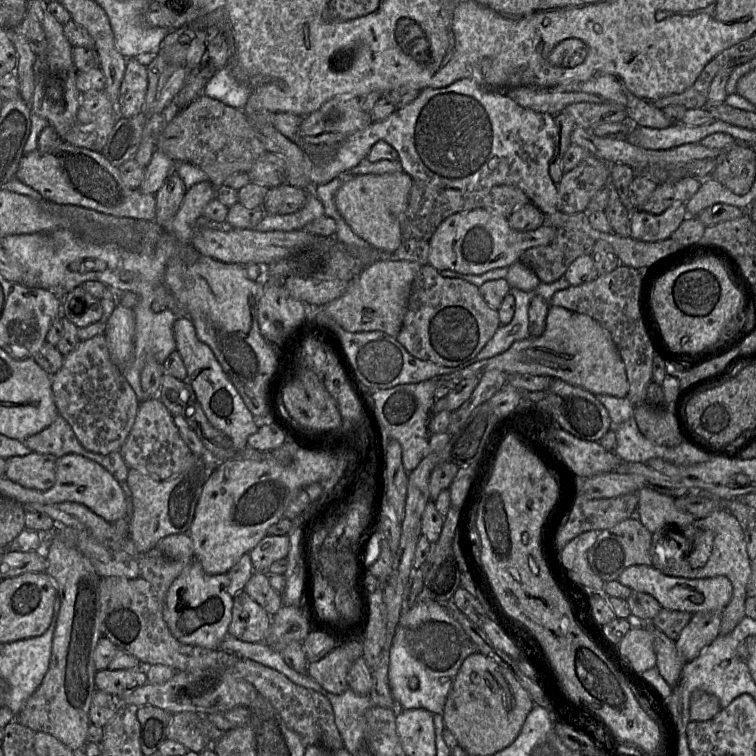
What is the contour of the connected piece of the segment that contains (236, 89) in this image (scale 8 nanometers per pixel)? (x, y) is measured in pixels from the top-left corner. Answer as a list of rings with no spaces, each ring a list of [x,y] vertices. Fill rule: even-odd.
[[[229,65],[217,70],[203,89],[203,95],[239,110],[243,110],[251,92],[233,75]]]

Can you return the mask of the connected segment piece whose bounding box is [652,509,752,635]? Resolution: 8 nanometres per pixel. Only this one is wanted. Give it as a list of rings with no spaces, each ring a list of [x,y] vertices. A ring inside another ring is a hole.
[[[725,509],[717,510],[705,518],[697,519],[692,525],[686,527],[694,531],[690,535],[685,535],[687,555],[683,555],[679,560],[675,560],[674,563],[671,563],[671,561],[670,563],[665,563],[664,557],[663,561],[660,561],[660,557],[653,553],[652,566],[673,577],[688,579],[727,577],[732,584],[733,595],[721,613],[720,635],[729,634],[746,616],[746,585],[751,574],[752,564],[748,557],[745,543],[746,527]]]

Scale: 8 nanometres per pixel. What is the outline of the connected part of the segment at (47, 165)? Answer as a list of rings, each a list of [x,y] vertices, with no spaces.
[[[67,141],[49,150],[41,152],[38,149],[23,155],[16,173],[16,178],[41,194],[52,203],[59,205],[74,205],[118,218],[132,218],[136,220],[152,221],[156,215],[156,198],[154,194],[145,194],[140,189],[130,189],[123,182],[119,169],[110,164],[102,152],[74,146]]]

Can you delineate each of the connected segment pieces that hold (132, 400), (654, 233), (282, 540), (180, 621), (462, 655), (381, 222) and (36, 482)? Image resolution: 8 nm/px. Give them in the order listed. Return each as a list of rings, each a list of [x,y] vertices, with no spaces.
[[[104,334],[80,341],[72,352],[64,356],[62,367],[52,376],[52,393],[59,415],[72,427],[81,445],[88,451],[103,455],[120,450],[140,405],[123,371],[111,361]]]
[[[676,201],[661,214],[634,210],[631,213],[631,237],[643,242],[668,239],[687,217],[686,203],[681,201]]]
[[[266,535],[249,552],[253,571],[267,572],[272,563],[286,558],[289,549],[289,535]]]
[[[192,559],[173,581],[163,604],[164,619],[175,638],[188,645],[218,649],[228,634],[232,617],[233,597],[228,592],[227,573],[207,574],[197,559]]]
[[[402,600],[402,611],[395,632],[392,637],[391,647],[389,651],[389,666],[388,666],[388,676],[389,676],[391,693],[396,702],[397,709],[423,708],[428,710],[432,714],[435,713],[442,714],[446,698],[452,687],[454,678],[458,673],[460,666],[469,655],[474,653],[477,653],[477,646],[472,642],[471,638],[465,633],[461,625],[450,616],[447,610],[439,602],[434,600],[417,601],[413,606],[403,607],[403,600]]]
[[[402,172],[349,176],[335,195],[335,205],[351,230],[371,247],[394,254],[403,242],[401,225],[413,179]]]
[[[30,452],[7,459],[5,477],[24,488],[47,490],[56,480],[56,461],[51,454]]]

